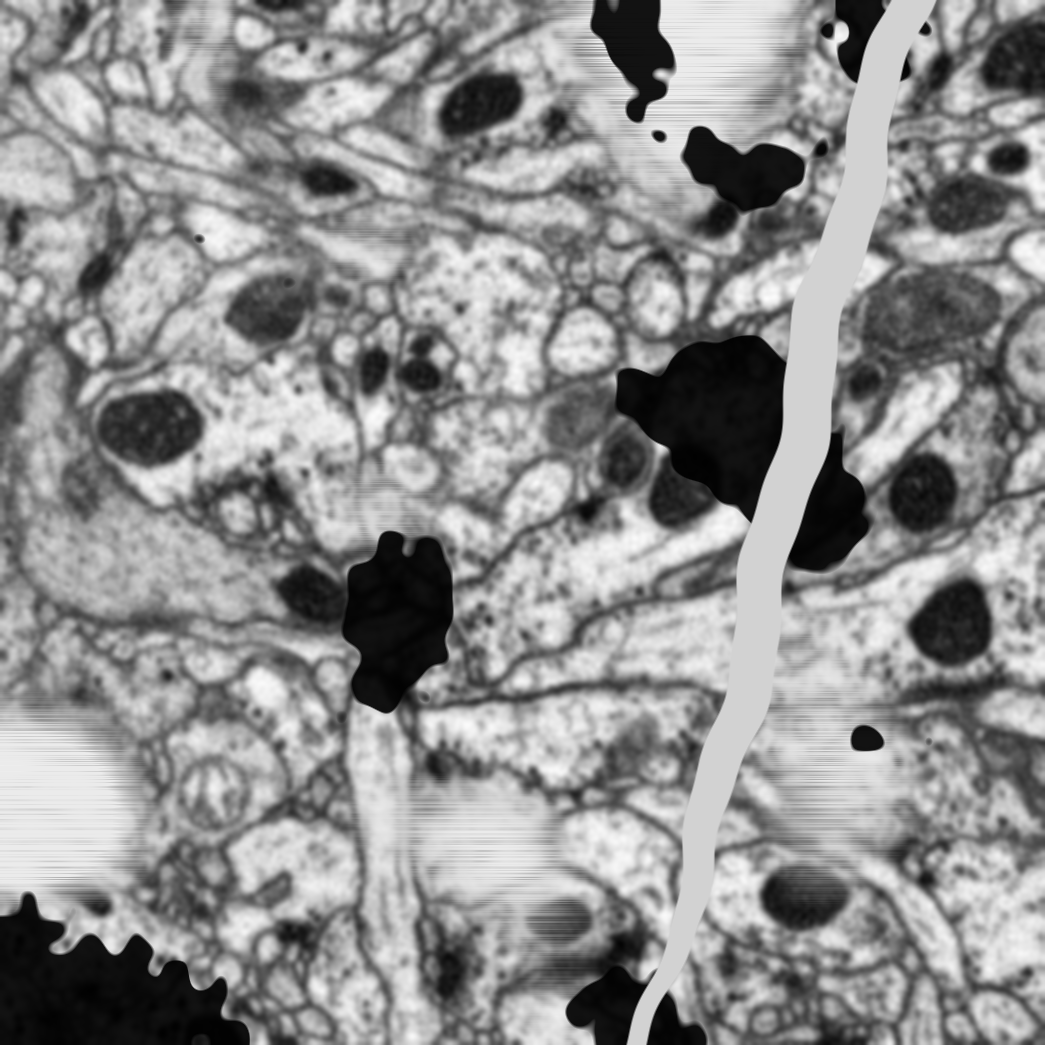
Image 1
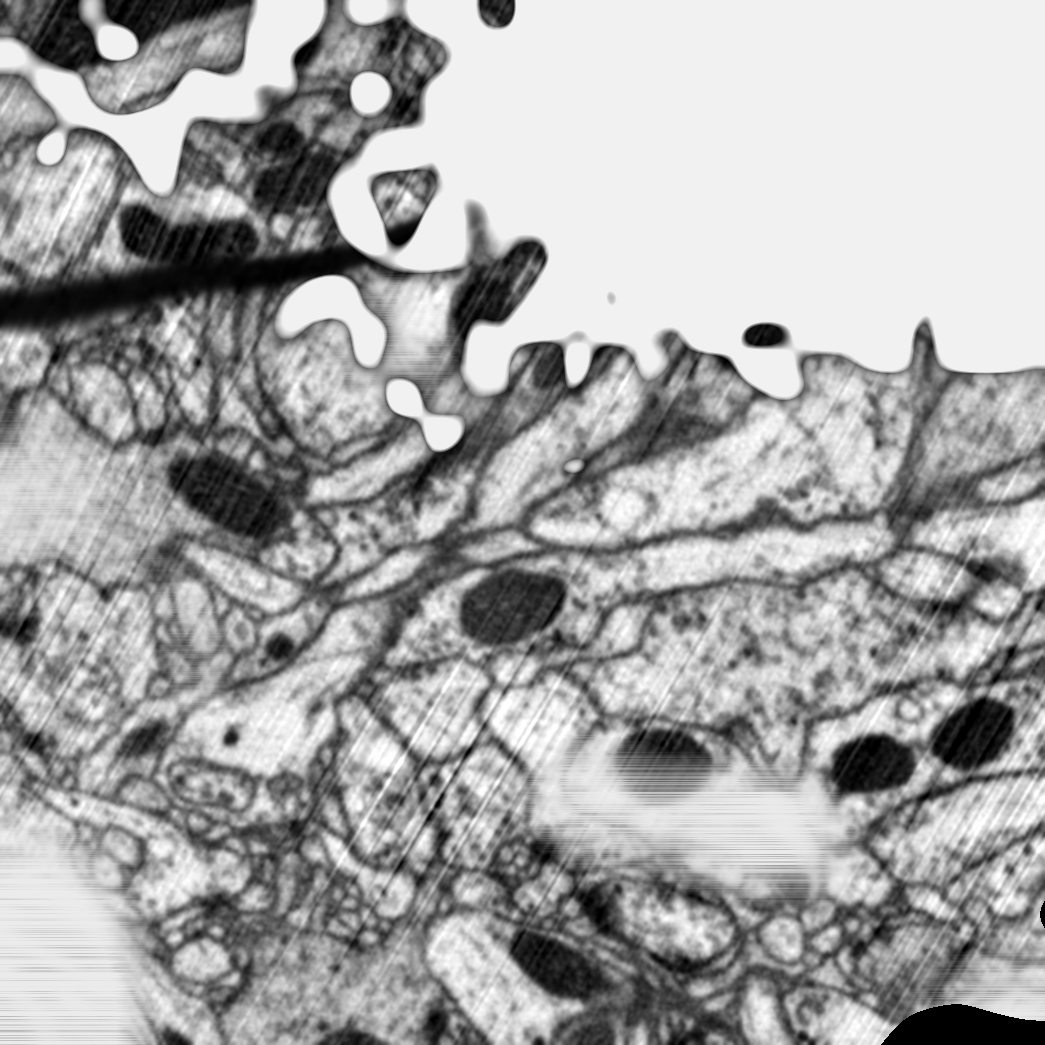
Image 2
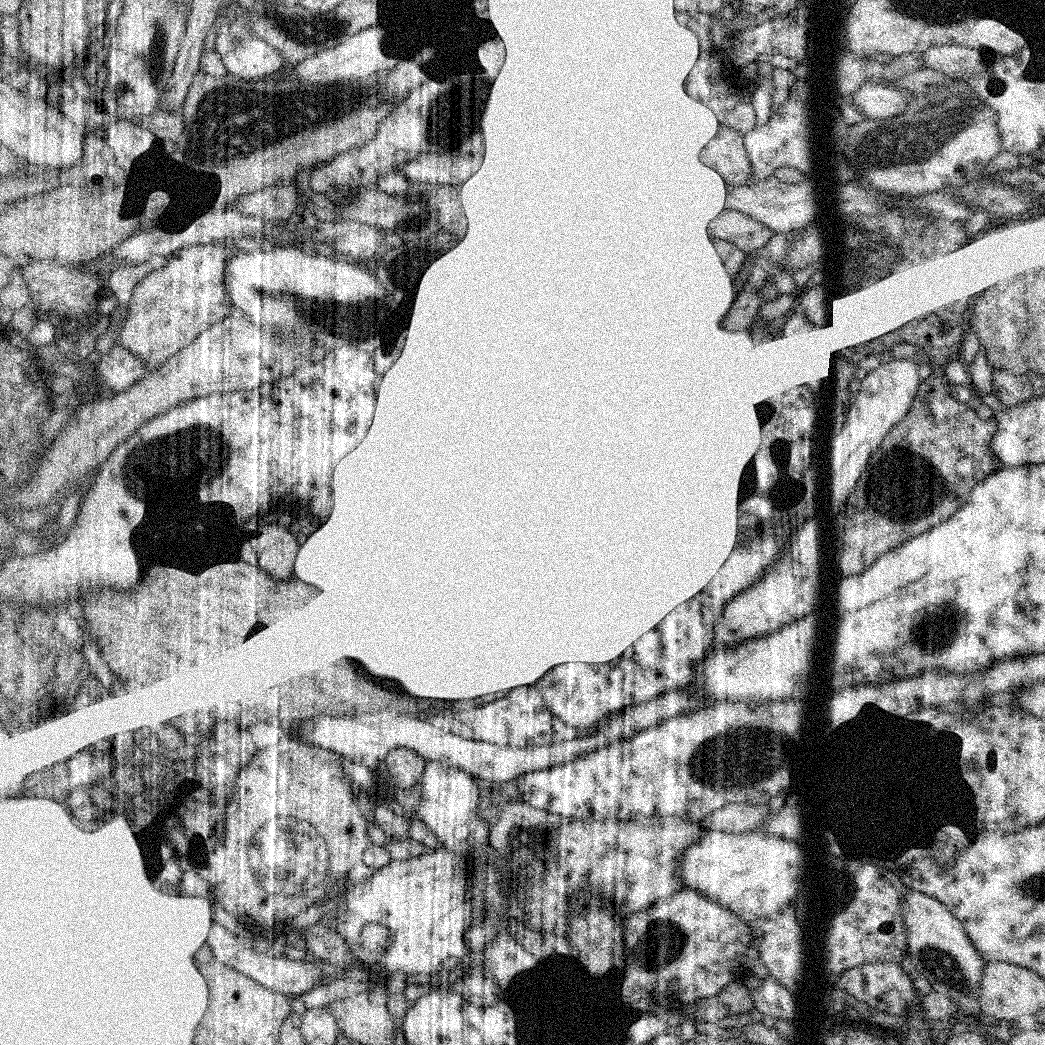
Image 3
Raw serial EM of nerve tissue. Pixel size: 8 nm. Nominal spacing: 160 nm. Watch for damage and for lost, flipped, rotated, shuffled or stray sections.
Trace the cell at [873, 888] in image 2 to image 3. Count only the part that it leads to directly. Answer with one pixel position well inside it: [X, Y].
[1010, 991]

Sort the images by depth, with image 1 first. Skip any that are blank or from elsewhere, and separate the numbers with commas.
1, 3, 2

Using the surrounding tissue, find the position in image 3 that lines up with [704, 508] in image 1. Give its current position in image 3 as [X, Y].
[775, 528]

